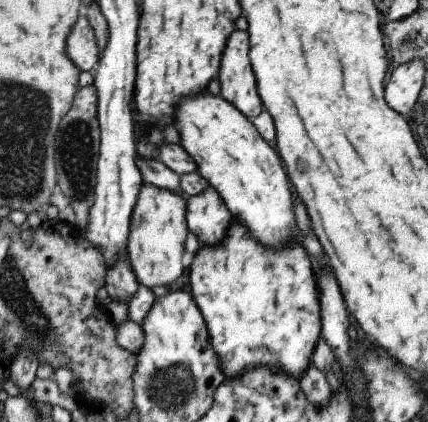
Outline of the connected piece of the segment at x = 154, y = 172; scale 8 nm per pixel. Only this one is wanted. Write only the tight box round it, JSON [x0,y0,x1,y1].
[136,153,187,201]

